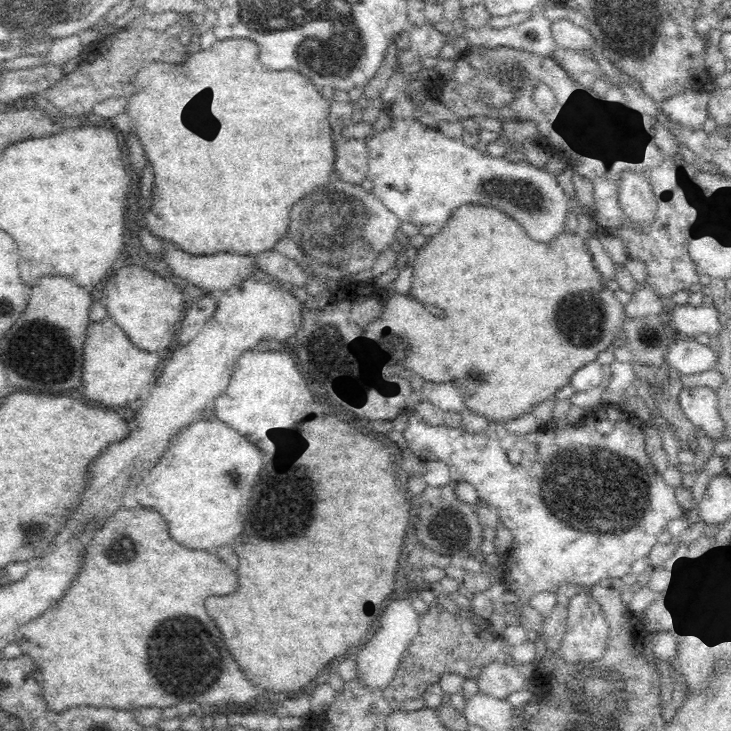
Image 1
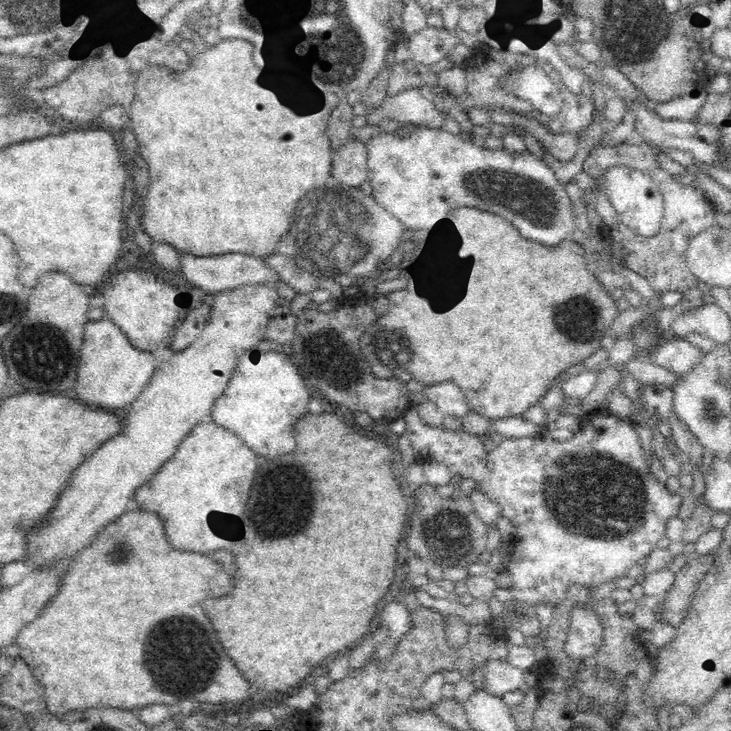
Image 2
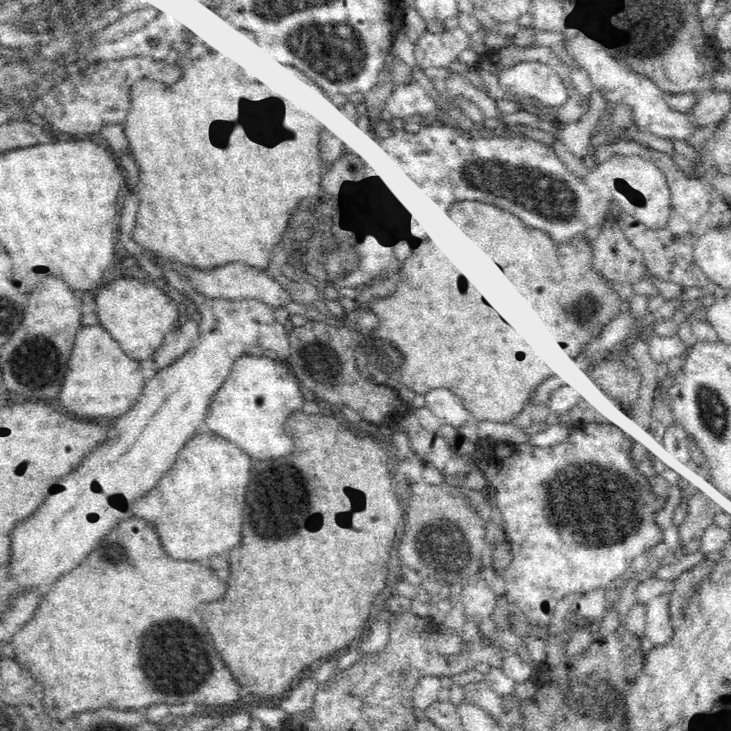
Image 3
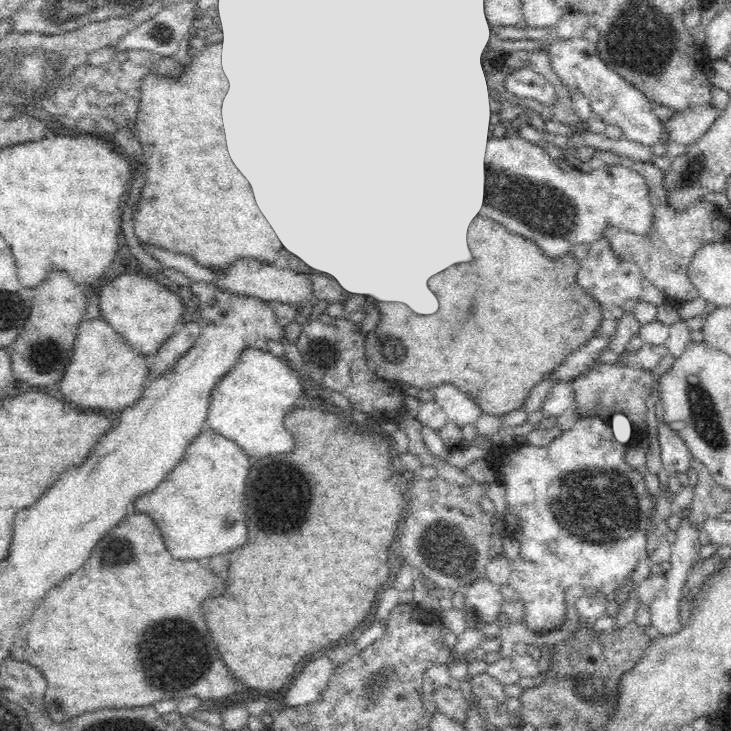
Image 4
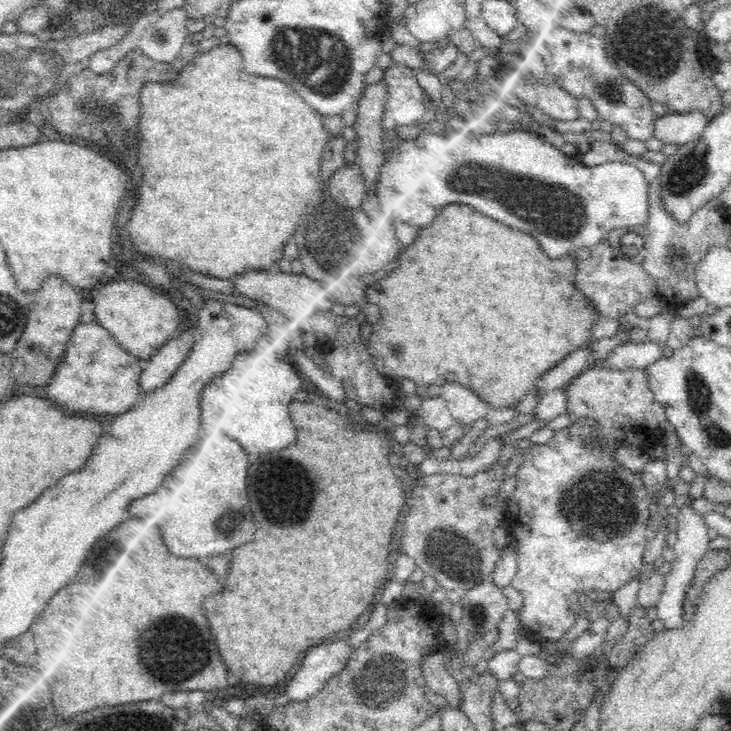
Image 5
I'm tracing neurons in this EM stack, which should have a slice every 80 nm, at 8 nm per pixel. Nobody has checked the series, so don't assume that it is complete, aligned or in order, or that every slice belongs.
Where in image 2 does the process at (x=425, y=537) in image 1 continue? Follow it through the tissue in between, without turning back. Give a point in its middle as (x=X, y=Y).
(x=446, y=531)

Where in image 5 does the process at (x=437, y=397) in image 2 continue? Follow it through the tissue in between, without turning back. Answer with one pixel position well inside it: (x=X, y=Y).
(x=466, y=408)

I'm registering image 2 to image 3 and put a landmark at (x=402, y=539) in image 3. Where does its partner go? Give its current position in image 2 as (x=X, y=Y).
(x=405, y=535)

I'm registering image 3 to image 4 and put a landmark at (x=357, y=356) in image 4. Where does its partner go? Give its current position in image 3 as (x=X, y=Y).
(x=351, y=362)

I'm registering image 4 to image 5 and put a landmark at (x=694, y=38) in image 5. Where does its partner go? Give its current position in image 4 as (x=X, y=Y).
(x=691, y=42)

